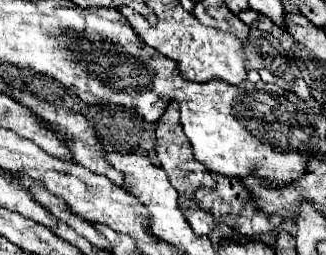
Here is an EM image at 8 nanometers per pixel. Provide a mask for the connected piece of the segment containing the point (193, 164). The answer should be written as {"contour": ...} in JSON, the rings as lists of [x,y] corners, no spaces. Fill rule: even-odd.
{"contour":[[[171,101],[167,111],[161,115],[161,119],[157,121],[157,129],[155,129],[155,141],[157,141],[157,157],[159,157],[159,163],[161,167],[167,171],[169,175],[169,181],[171,185],[175,187],[175,191],[179,193],[179,209],[183,211],[187,223],[191,225],[191,229],[195,231],[195,235],[209,235],[215,227],[215,219],[211,213],[207,211],[201,211],[199,207],[195,207],[195,199],[193,199],[193,193],[199,189],[199,187],[205,187],[205,189],[211,189],[215,187],[215,179],[211,177],[211,173],[193,157],[193,151],[191,151],[191,143],[189,139],[185,137],[183,133],[183,127],[179,123],[179,103],[177,101]]]}

